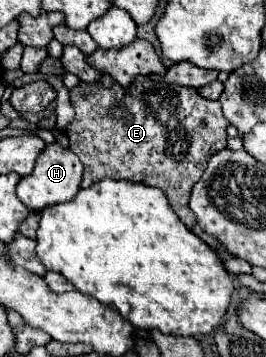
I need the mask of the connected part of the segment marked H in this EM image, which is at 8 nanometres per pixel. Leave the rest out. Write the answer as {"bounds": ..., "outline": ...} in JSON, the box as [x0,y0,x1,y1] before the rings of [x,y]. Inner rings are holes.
{"bounds":[17,143,83,209],"outline":[[[51,143],[45,147],[45,151],[41,153],[41,157],[37,157],[35,169],[29,177],[23,177],[17,185],[17,197],[29,207],[29,209],[45,209],[49,205],[57,205],[63,201],[71,201],[79,189],[81,189],[81,181],[83,181],[83,165],[77,159],[77,155],[71,149],[61,147],[59,143]]]}

